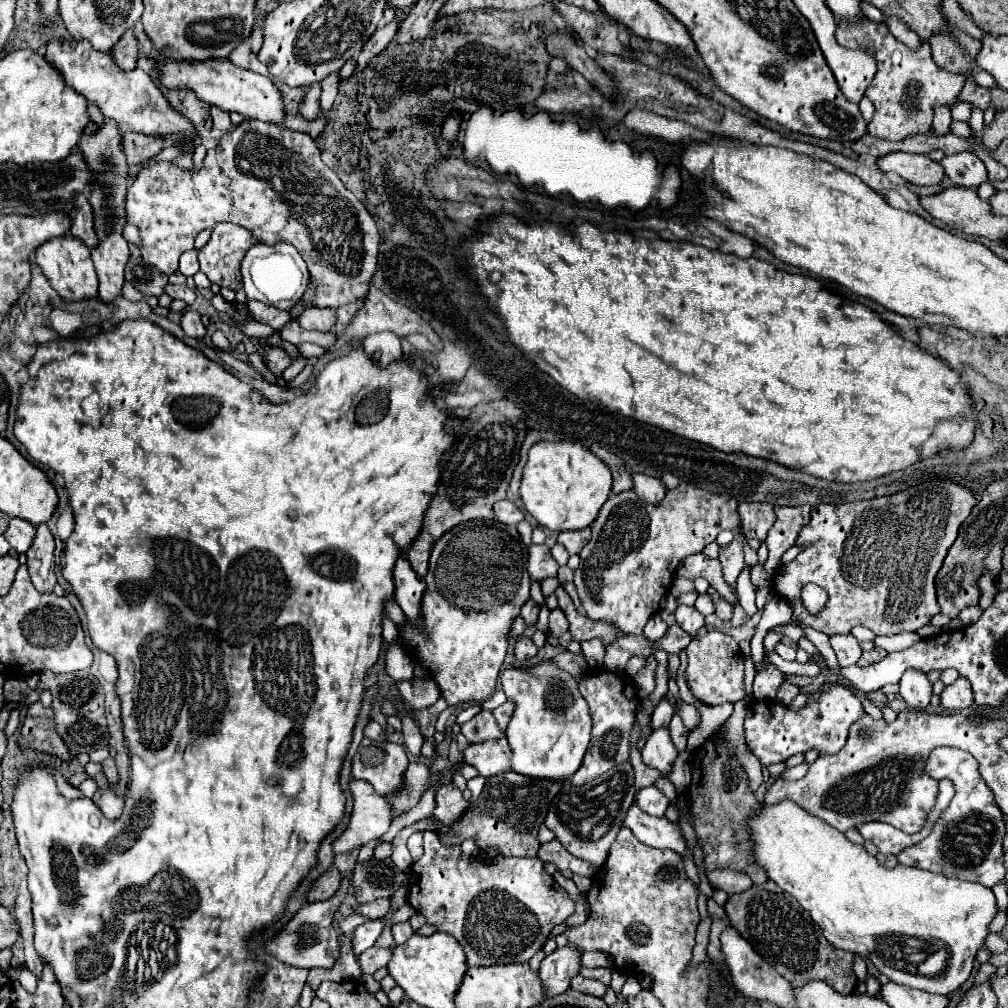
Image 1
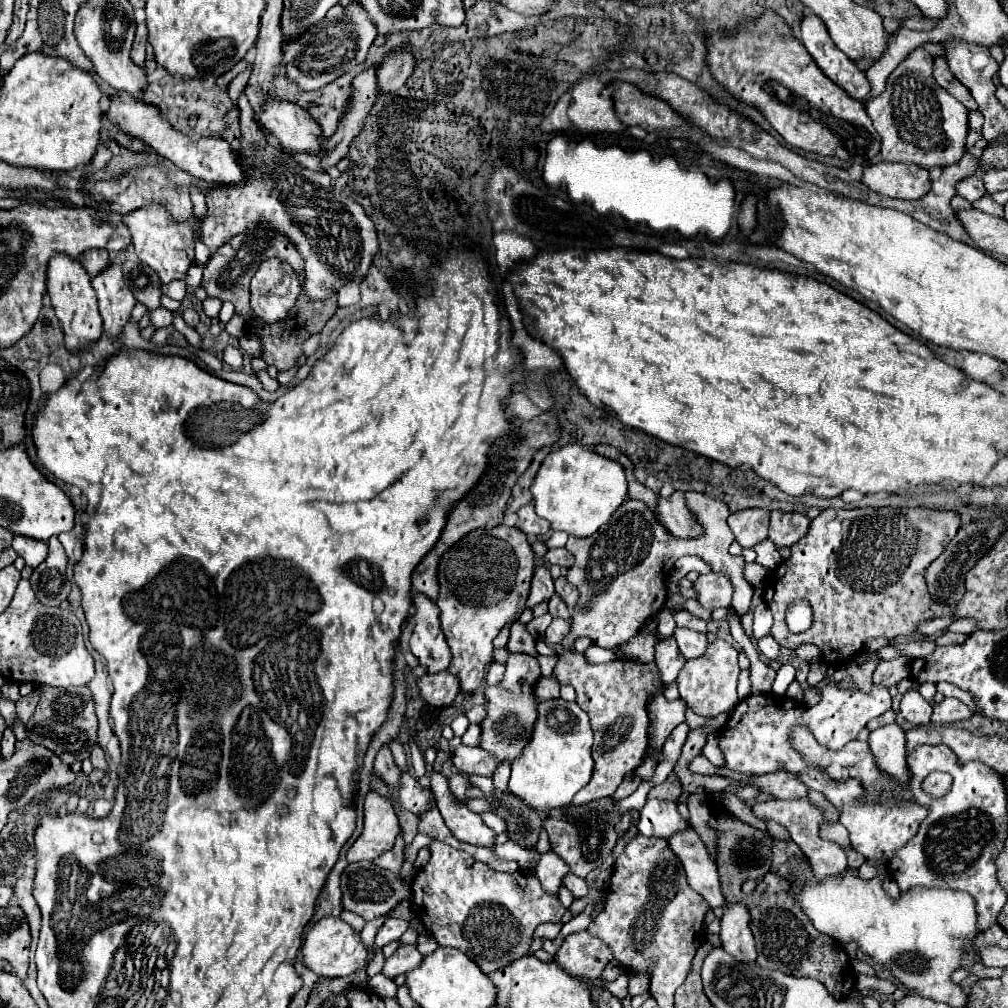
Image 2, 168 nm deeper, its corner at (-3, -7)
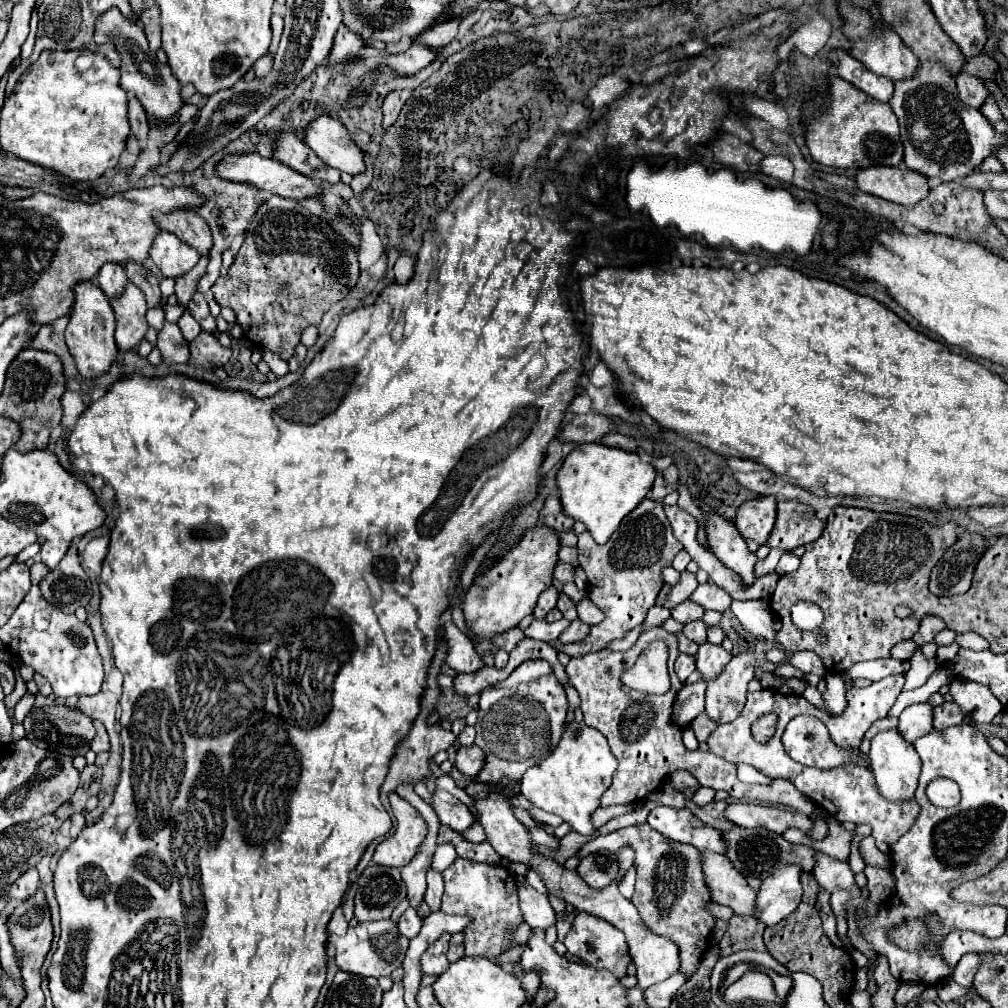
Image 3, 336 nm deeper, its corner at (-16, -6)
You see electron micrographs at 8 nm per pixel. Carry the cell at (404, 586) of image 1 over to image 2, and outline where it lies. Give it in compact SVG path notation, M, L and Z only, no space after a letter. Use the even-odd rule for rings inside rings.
M425 594L413 596L415 614L411 616L415 628L411 636L411 652L417 656L419 664L427 668L427 674L441 672L451 662L451 652L439 626L439 608Z

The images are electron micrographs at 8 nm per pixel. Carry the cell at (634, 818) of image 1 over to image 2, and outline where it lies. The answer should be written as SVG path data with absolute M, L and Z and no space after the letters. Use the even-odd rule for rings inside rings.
M687 826L685 830L679 830L677 834L669 836L667 844L673 850L673 854L681 860L689 886L695 892L699 892L711 908L725 906L723 894L719 890L717 866L709 858L699 834L691 826Z

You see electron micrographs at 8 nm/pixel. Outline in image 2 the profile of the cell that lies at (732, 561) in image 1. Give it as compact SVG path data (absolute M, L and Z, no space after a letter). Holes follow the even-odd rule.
M705 574L699 578L699 582L693 584L695 590L699 592L697 600L701 602L703 608L715 610L715 608L729 608L733 600L733 584L727 578L727 574Z

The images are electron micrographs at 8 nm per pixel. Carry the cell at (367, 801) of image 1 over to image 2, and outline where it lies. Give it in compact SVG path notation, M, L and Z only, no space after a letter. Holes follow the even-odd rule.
M369 792L365 796L363 812L365 812L363 832L347 852L349 862L375 860L381 852L385 852L393 846L395 836L399 834L397 814L395 814L391 802L387 798L383 798L381 794Z

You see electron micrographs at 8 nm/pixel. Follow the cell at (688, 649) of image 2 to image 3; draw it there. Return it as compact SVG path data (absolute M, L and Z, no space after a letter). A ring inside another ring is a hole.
M706 641L698 649L696 669L704 675L706 681L712 681L724 671L724 667L728 665L730 659L732 659L732 655L728 651L724 651L718 645L708 645L708 641Z

